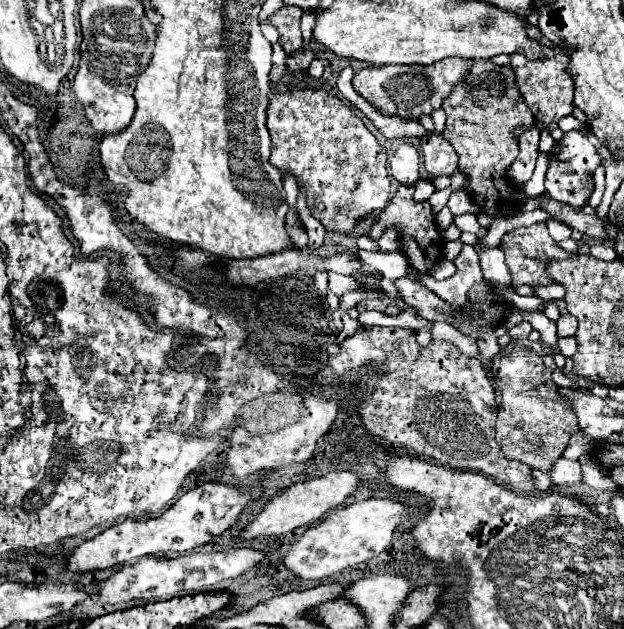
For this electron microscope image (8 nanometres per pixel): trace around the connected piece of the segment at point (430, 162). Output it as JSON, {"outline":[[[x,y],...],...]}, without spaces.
{"outline":[[[431,131],[425,133],[421,139],[421,149],[425,157],[425,169],[427,177],[437,177],[437,175],[451,175],[457,169],[457,153],[449,145],[449,141],[443,137],[443,133]]]}

